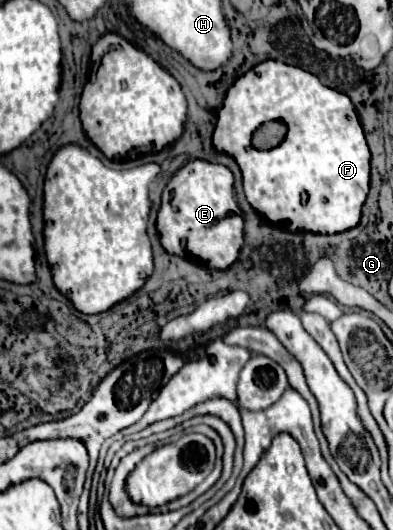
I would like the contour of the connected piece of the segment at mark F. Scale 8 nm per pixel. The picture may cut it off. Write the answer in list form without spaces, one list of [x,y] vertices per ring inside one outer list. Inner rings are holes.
[[[268,59],[268,61],[262,61],[258,63],[254,69],[250,69],[248,73],[244,73],[242,77],[238,77],[234,81],[234,85],[228,89],[226,93],[226,99],[224,99],[224,105],[218,113],[218,125],[214,129],[214,147],[218,151],[224,151],[226,155],[234,157],[236,163],[240,165],[242,169],[242,175],[244,175],[244,193],[246,193],[246,199],[248,203],[260,213],[264,215],[268,221],[272,223],[286,223],[290,221],[290,229],[292,231],[310,231],[310,233],[342,233],[342,231],[348,231],[352,227],[356,227],[360,223],[360,211],[362,211],[362,205],[366,201],[366,195],[368,195],[368,189],[370,189],[370,149],[366,145],[366,139],[364,139],[364,131],[362,131],[362,125],[360,125],[360,119],[356,115],[356,109],[352,105],[352,101],[340,93],[340,91],[334,91],[330,87],[324,87],[318,77],[314,77],[312,73],[300,69],[300,67],[294,67],[294,65],[286,65],[282,61],[274,61],[274,59]],[[274,119],[280,119],[288,125],[288,135],[286,139],[270,149],[270,151],[258,151],[252,147],[252,133],[256,131],[256,127],[260,127],[262,123],[266,121],[274,121]]]

